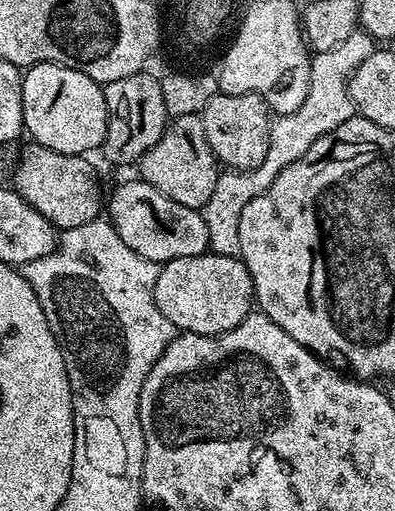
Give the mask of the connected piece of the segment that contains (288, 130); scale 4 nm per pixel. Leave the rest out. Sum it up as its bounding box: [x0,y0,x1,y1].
[223,30,377,232]

